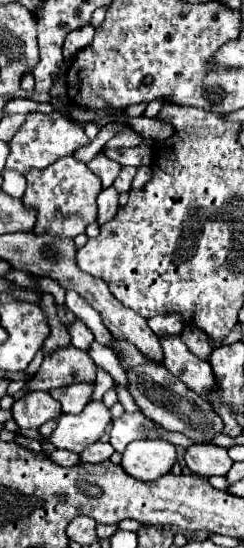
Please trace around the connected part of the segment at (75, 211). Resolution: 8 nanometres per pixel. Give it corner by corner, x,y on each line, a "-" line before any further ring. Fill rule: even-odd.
65,156
43,170
27,172
27,190
23,196
25,206
37,210
37,228
35,232
53,232
57,236
75,238
83,234
87,224
97,220
97,196
101,192
101,180
89,172
85,162

